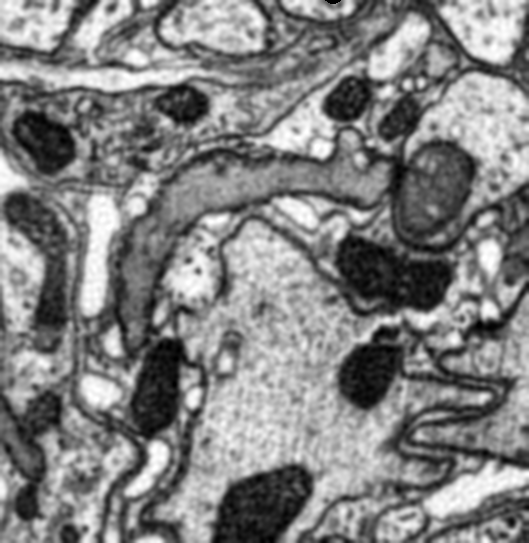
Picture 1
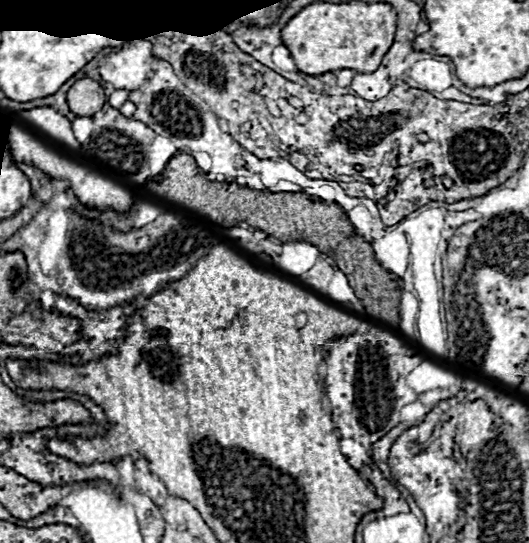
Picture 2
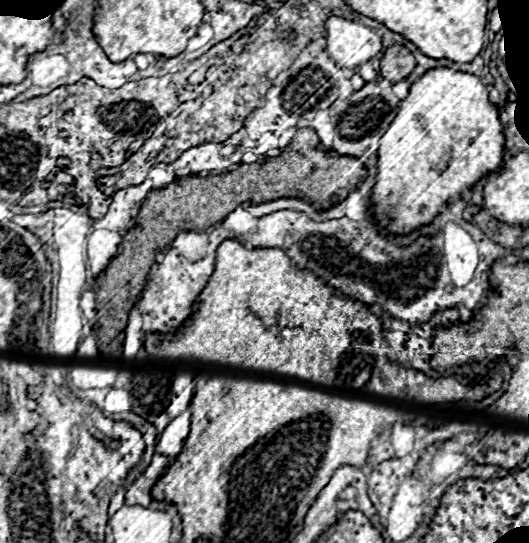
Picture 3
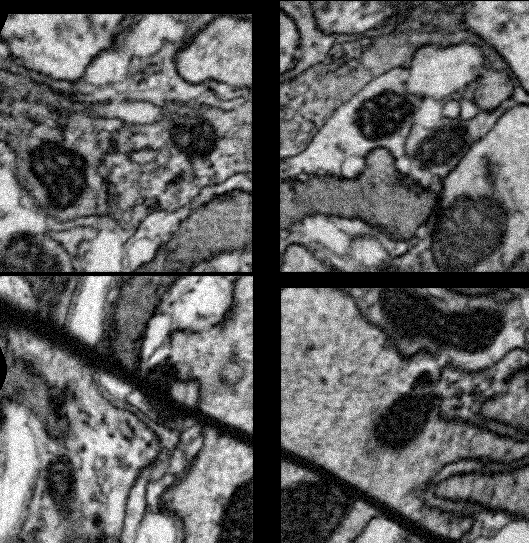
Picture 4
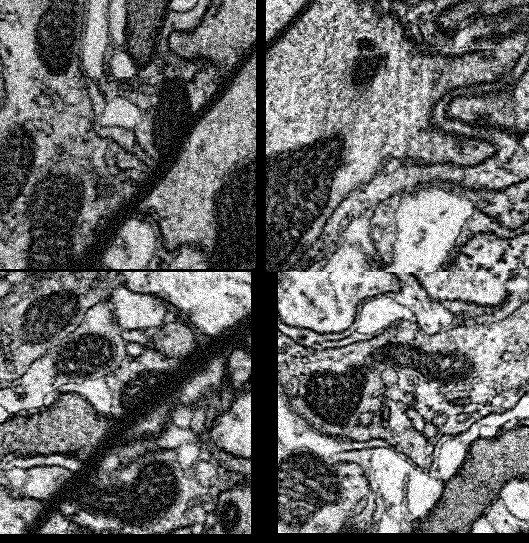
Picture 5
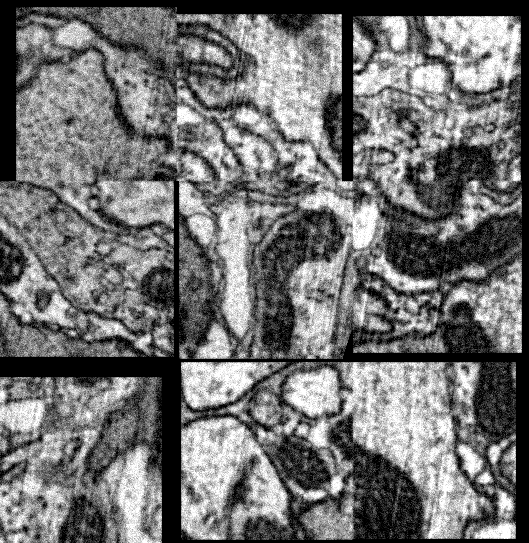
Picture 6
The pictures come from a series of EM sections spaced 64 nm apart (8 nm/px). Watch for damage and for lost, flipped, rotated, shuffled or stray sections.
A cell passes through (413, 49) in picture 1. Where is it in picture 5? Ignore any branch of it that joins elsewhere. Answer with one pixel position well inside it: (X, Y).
(133, 311)

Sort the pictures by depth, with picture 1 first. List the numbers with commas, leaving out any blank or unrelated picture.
1, 4, 6, 3, 2, 5

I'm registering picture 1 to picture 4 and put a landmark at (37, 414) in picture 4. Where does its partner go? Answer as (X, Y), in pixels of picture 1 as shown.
(8, 434)

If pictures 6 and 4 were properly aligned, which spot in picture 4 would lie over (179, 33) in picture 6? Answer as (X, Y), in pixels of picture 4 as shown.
(499, 462)

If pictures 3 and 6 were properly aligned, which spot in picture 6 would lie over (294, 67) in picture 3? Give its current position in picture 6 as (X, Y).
(10, 232)

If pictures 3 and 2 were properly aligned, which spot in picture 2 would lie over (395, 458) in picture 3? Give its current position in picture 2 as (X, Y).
(136, 500)

